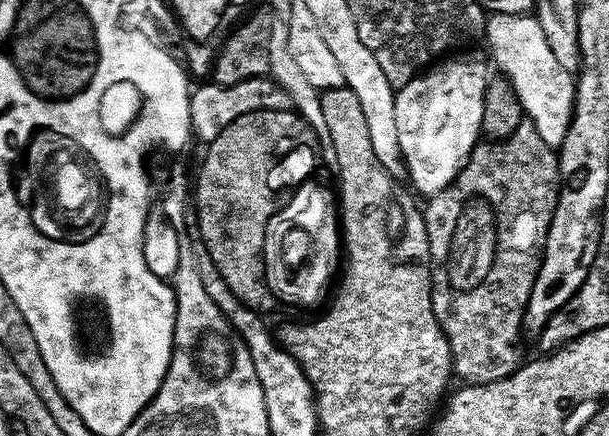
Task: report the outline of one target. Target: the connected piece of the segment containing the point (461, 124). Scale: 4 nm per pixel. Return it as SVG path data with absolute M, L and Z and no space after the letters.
M451 58L429 65L423 72L410 79L401 90L396 91L394 128L398 128L398 144L407 173L412 173L413 180L417 182L417 195L420 193L424 194L423 196L431 196L439 190L444 190L456 178L456 172L464 166L482 133L482 108L489 67L484 67L476 58Z

